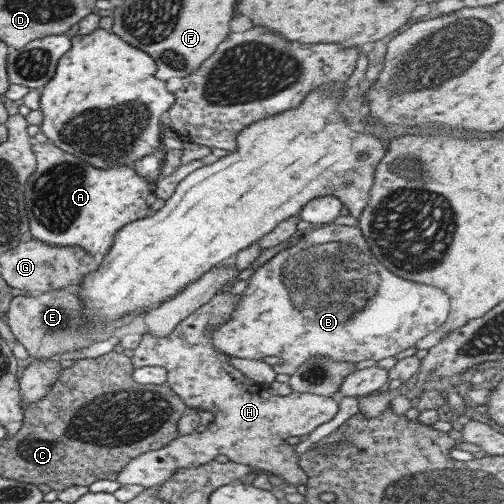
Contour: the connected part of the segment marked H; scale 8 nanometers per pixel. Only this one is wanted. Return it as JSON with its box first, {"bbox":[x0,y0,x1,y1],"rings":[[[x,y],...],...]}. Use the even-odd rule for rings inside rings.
{"bbox":[116,290,338,487],"rings":[[[229,290],[222,291],[220,294],[215,293],[205,304],[179,321],[179,324],[169,332],[169,336],[153,337],[144,333],[140,337],[139,344],[133,349],[134,353],[130,358],[133,367],[135,369],[143,366],[164,368],[166,370],[165,384],[183,401],[187,409],[207,410],[213,415],[213,420],[202,432],[193,431],[183,436],[177,436],[160,449],[147,451],[132,458],[116,476],[116,481],[120,486],[154,487],[165,482],[175,470],[195,468],[213,460],[217,454],[223,454],[229,461],[247,465],[252,470],[265,470],[267,474],[281,477],[284,481],[295,486],[304,485],[307,482],[307,475],[298,465],[299,460],[295,454],[295,446],[286,444],[285,438],[296,436],[305,438],[316,426],[329,422],[338,409],[337,398],[298,393],[293,390],[287,398],[269,395],[251,379],[247,379],[239,370],[229,365],[230,356],[212,345],[211,331],[230,318],[234,306],[240,302],[240,295],[230,294]]]}

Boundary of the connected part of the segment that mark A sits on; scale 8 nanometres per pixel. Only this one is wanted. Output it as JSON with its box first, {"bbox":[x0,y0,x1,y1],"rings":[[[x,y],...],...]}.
{"bbox":[23,143,153,258],"rings":[[[34,143],[31,145],[36,165],[23,185],[23,199],[29,232],[31,236],[56,247],[80,246],[83,252],[101,258],[107,254],[107,249],[113,237],[123,226],[147,217],[147,211],[153,198],[152,185],[147,179],[139,176],[131,166],[115,165],[109,170],[99,170],[57,148],[53,143]]]}

